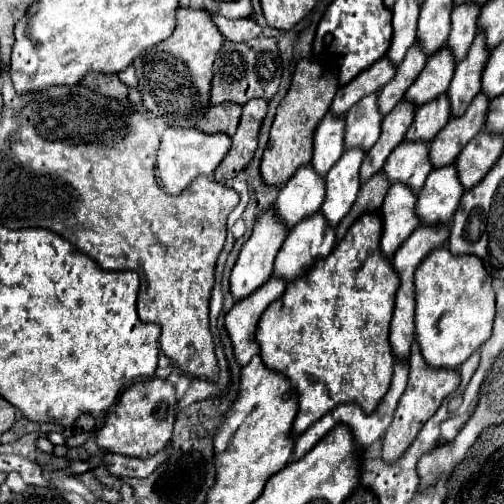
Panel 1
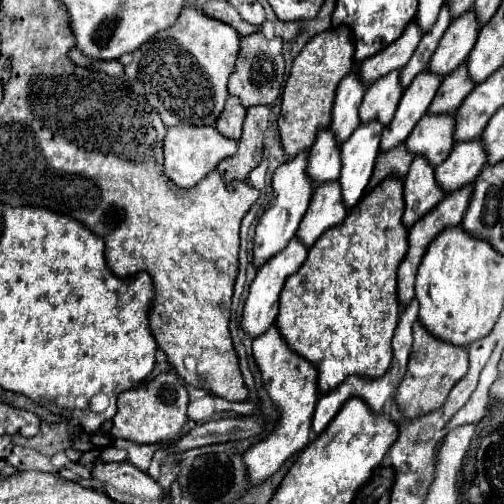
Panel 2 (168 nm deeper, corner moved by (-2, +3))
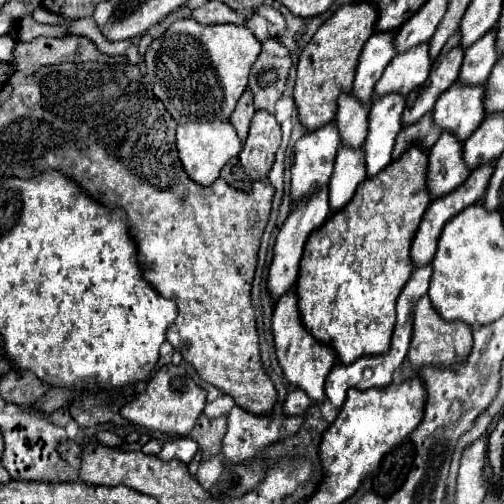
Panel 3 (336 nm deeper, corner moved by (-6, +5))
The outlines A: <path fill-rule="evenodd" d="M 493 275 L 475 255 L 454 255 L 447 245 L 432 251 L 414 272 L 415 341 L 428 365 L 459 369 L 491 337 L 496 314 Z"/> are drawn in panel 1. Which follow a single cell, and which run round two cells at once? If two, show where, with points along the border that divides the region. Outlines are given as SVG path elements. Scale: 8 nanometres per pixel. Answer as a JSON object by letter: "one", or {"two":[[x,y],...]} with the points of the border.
{"A":"one"}

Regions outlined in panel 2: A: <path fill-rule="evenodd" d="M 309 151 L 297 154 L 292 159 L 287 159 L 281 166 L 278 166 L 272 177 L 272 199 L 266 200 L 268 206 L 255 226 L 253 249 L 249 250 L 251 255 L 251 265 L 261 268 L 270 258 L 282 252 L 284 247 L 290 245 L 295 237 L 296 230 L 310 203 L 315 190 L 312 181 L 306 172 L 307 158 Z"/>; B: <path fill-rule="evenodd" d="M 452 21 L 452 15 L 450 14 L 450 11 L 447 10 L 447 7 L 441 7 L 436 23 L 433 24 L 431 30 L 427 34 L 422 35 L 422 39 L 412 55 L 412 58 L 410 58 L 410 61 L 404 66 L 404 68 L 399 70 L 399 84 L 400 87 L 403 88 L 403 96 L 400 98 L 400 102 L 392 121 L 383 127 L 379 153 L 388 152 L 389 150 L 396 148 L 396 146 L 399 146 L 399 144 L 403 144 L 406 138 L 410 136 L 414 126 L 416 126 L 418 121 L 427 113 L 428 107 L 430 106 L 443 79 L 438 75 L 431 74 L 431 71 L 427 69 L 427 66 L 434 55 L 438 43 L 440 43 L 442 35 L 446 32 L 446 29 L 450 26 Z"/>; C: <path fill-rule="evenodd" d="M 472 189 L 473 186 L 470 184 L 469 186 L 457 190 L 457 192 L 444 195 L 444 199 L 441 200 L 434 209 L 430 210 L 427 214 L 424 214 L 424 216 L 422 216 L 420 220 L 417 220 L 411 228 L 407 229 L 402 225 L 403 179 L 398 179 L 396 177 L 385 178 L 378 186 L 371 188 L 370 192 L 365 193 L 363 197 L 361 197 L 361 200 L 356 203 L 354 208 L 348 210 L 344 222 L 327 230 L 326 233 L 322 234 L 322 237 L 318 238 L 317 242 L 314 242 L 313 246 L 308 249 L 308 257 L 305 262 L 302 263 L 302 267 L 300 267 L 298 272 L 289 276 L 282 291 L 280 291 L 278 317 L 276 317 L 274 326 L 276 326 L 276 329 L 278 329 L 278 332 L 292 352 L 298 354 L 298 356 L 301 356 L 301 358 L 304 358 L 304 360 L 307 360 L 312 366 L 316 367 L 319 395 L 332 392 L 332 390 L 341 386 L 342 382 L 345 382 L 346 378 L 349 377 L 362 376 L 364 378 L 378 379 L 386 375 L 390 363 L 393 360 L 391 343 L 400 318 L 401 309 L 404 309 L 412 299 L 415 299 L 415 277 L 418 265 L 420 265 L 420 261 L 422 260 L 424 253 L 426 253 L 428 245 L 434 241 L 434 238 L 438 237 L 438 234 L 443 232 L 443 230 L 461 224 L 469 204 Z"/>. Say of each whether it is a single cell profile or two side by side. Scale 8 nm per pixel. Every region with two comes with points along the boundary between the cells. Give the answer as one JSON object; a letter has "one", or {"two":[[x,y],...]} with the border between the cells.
{"A":"one","B":{"two":[[426,69],[414,79],[403,89]]},"C":{"two":[[408,229],[406,237],[407,249],[397,267],[396,273],[396,299],[401,308]]}}

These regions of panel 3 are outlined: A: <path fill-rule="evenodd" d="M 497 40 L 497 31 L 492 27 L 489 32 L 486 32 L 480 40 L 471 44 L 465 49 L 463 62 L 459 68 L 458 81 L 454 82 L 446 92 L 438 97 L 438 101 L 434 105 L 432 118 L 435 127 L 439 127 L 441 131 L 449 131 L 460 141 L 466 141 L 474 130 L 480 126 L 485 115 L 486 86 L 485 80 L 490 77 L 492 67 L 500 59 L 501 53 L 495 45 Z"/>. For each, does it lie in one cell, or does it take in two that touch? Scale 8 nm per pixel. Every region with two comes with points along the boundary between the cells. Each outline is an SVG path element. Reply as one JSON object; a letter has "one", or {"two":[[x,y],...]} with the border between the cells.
{"A":{"two":[[456,81],[461,85],[483,84]]}}

